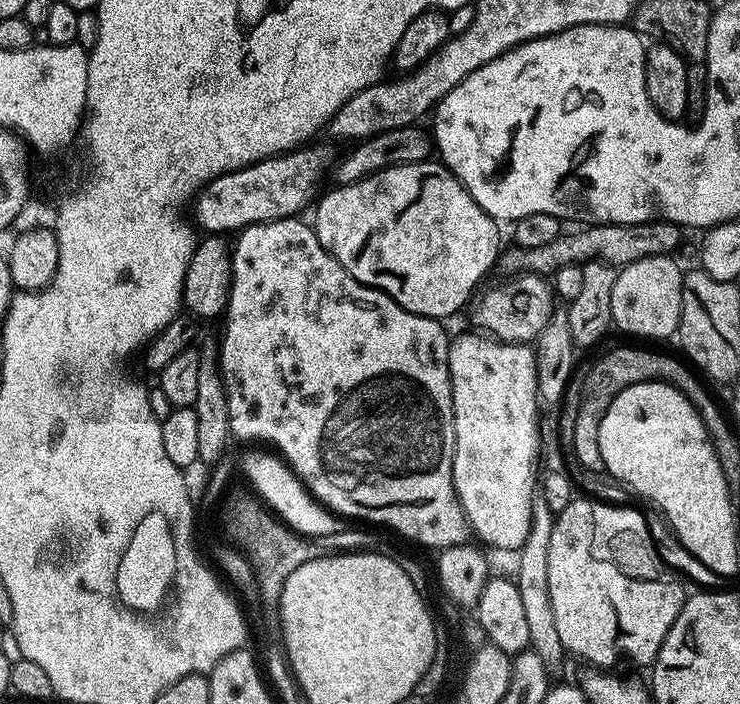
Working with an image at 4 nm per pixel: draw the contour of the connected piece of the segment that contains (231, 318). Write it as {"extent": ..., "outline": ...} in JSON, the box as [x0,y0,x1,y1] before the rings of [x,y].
{"extent":[218,218,470,548],"outline":[[[289,218],[271,220],[269,224],[249,224],[234,242],[232,292],[228,295],[226,309],[228,330],[224,334],[224,342],[220,342],[218,346],[221,371],[230,373],[226,387],[231,435],[245,436],[248,440],[269,440],[273,445],[268,444],[287,461],[312,496],[336,514],[345,512],[348,516],[364,516],[367,512],[376,512],[378,523],[401,532],[406,539],[413,540],[424,548],[459,548],[467,541],[464,539],[470,536],[470,525],[464,515],[464,507],[456,496],[452,477],[456,431],[452,413],[452,379],[448,373],[450,336],[444,333],[444,328],[440,325],[443,323],[439,319],[414,314],[391,300],[385,292],[359,284],[334,259],[332,253],[324,249],[322,242],[316,237],[315,227],[311,223],[303,224],[302,221],[300,218]]]}

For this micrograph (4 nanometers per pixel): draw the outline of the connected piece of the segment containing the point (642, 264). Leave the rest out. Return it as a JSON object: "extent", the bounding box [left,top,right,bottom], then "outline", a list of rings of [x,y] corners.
{"extent":[610,255,684,341],"outline":[[[671,255],[638,258],[638,262],[630,262],[616,273],[614,290],[610,294],[610,310],[612,323],[618,329],[629,332],[632,336],[645,336],[645,341],[664,340],[667,336],[675,337],[680,327],[680,311],[682,310],[682,290],[684,289],[684,272],[672,261]]]}

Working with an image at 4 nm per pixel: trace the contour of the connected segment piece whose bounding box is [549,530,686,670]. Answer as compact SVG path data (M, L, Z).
M552 530L550 534L549 544L549 596L550 602L553 604L554 622L557 623L558 636L565 649L568 649L586 660L590 660L591 665L599 666L601 669L608 670L612 663L625 652L628 656L633 656L636 660L641 660L645 666L651 665L655 661L656 656L660 652L662 642L666 638L666 634L670 630L670 626L678 618L678 614L682 610L686 599L686 588L681 584L632 584L632 580L624 580L624 576L620 576L620 572L616 572L616 568L608 568L608 564L600 564L600 560L592 560L592 552L588 552L588 544L592 544L592 540L572 540L570 534L562 534L558 530Z

